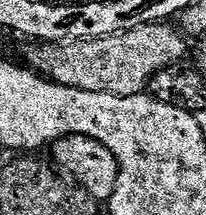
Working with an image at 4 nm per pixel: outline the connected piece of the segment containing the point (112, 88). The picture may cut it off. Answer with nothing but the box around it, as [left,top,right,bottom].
[24,23,186,95]

